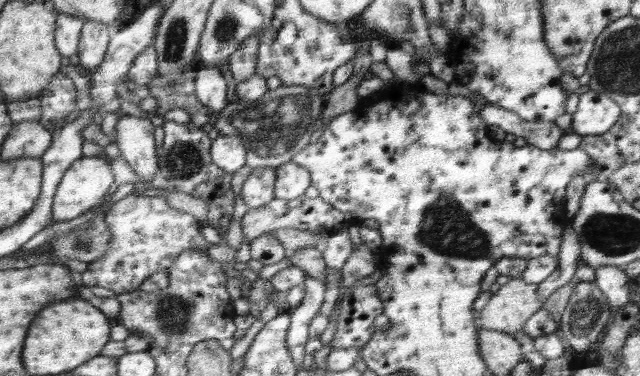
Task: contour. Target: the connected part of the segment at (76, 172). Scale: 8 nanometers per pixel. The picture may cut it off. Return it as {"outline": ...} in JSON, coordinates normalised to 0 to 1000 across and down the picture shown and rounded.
{"outline":[[[163,412],[134,415],[113,439],[103,457],[86,521],[83,577],[88,588],[116,585],[138,559],[155,548],[175,489],[181,484],[181,463],[172,426]]]}

